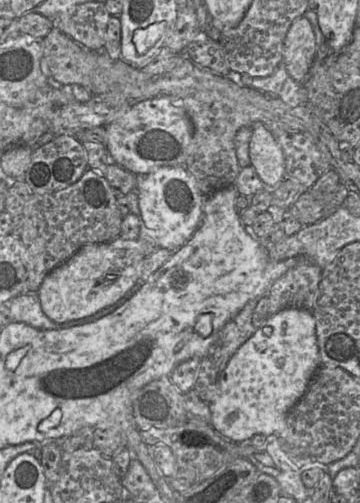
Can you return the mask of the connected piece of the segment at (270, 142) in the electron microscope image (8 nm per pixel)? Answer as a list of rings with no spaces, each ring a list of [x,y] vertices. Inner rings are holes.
[[[256,122],[252,129],[250,165],[266,188],[272,190],[286,178],[284,154],[275,135],[262,122]]]

